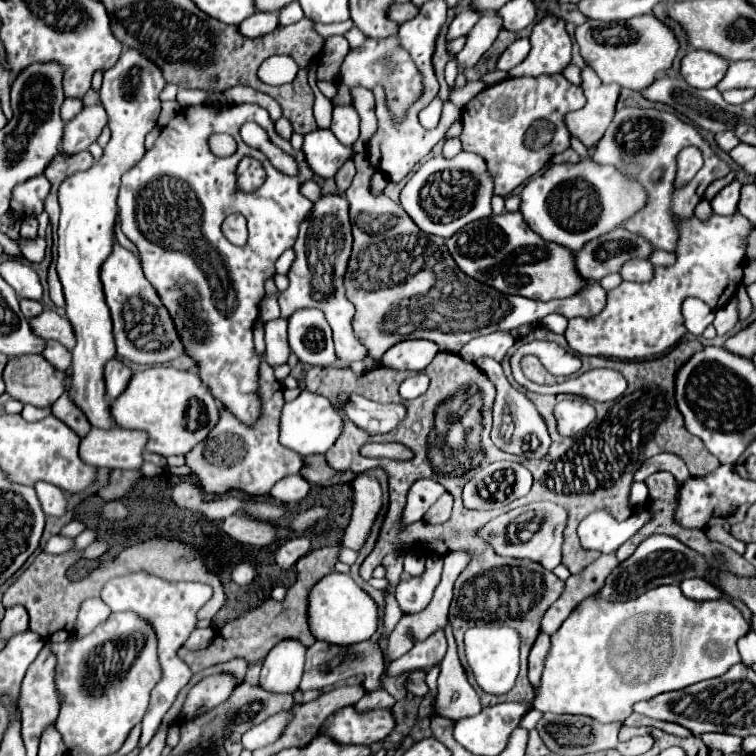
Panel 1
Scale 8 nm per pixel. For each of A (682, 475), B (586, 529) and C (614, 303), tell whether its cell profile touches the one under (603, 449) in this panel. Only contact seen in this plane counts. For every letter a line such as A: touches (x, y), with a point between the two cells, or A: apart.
A: touches (676, 455)
B: touches (591, 513)
C: touches (644, 359)

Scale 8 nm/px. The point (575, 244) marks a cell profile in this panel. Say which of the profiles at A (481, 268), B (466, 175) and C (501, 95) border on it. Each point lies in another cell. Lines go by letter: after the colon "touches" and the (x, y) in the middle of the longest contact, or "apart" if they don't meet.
A: touches (543, 236)
B: apart
C: touches (541, 171)

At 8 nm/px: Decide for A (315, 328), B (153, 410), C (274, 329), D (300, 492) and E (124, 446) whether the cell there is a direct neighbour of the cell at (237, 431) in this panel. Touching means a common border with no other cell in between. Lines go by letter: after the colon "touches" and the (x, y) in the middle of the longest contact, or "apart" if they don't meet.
A: apart
B: touches (209, 433)
C: touches (269, 364)
D: touches (281, 479)
E: apart

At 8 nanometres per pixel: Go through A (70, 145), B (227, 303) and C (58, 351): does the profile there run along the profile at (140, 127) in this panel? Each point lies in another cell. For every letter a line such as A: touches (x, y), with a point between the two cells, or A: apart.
A: touches (106, 112)
B: touches (120, 180)
C: touches (71, 361)

